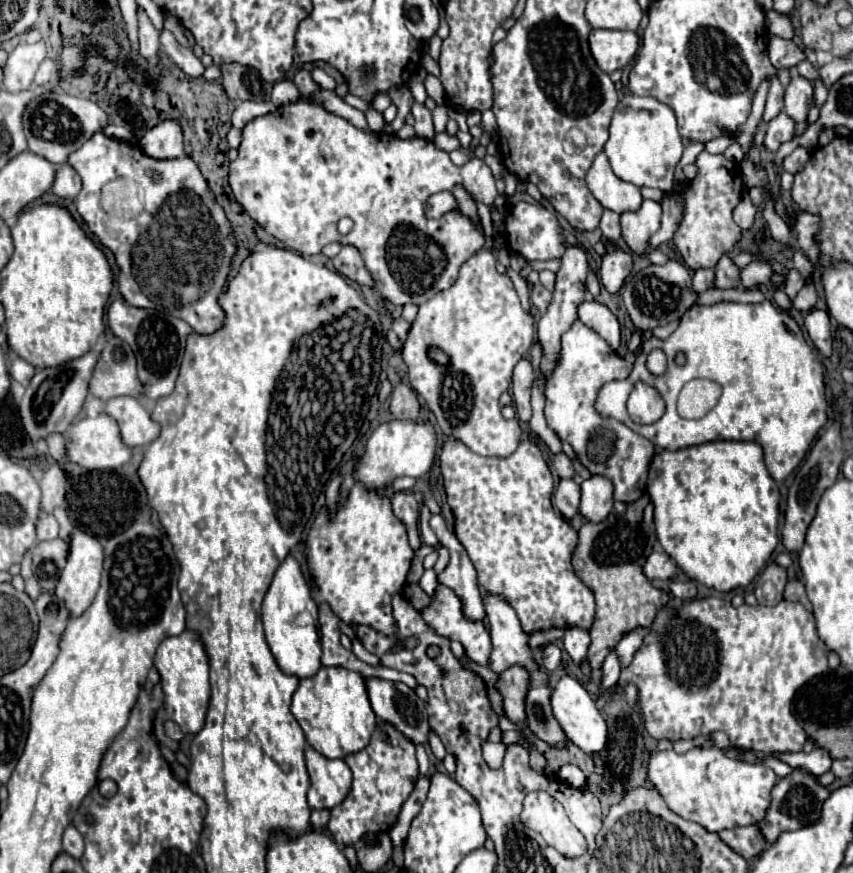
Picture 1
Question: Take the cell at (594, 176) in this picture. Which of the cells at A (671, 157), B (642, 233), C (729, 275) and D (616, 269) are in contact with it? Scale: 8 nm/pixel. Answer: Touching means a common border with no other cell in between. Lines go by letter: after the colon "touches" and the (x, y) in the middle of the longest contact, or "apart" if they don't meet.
A: touches (615, 173)
B: touches (633, 210)
C: apart
D: apart

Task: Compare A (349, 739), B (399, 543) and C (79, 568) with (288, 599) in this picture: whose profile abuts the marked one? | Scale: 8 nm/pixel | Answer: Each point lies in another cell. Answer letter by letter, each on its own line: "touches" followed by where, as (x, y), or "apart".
A: touches (312, 675)
B: touches (310, 590)
C: apart

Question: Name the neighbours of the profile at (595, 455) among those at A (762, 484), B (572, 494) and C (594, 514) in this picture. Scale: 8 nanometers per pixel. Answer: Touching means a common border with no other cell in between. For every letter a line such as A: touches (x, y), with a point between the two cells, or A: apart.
A: touches (648, 471)
B: apart
C: touches (611, 481)

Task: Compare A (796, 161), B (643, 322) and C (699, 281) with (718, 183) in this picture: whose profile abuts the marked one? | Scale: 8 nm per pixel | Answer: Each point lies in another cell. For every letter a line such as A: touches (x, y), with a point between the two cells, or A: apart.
A: apart
B: touches (685, 265)
C: touches (703, 267)

